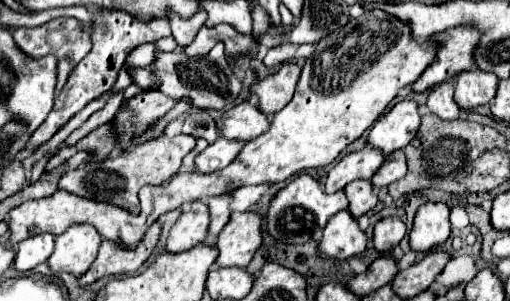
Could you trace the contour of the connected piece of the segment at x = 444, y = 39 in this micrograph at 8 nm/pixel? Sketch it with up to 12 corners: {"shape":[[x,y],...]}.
{"shape":[[474,28],[446,30],[428,40],[436,60],[410,86],[434,84],[474,68],[480,34]]}

